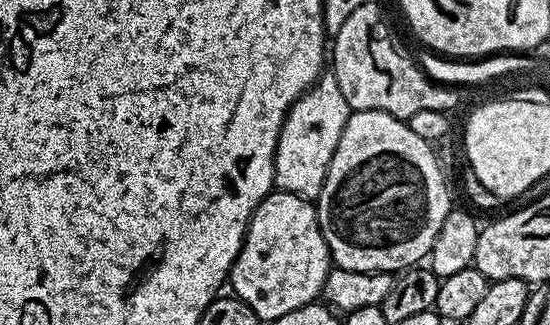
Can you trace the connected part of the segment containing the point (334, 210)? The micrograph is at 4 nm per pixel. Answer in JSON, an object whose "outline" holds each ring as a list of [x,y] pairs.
{"outline":[[[382,111],[353,112],[349,116],[342,135],[336,138],[336,150],[328,164],[328,174],[324,176],[324,185],[320,188],[320,192],[314,201],[316,218],[320,224],[324,242],[328,244],[331,264],[335,268],[354,271],[355,273],[396,275],[409,267],[415,266],[417,263],[423,262],[420,260],[423,257],[425,260],[431,254],[434,239],[438,235],[446,215],[451,213],[454,208],[452,197],[448,194],[448,185],[444,182],[444,173],[440,170],[440,165],[436,162],[436,153],[432,149],[435,148],[429,142],[418,139],[418,135],[414,135],[414,131],[410,131],[407,120],[391,117],[389,113],[383,113]]]}

